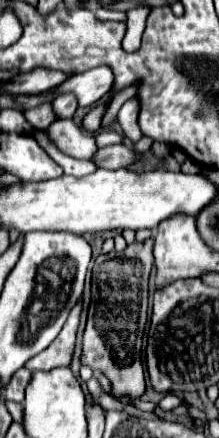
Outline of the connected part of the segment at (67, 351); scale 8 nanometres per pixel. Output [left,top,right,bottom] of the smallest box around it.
[24,299,82,371]

